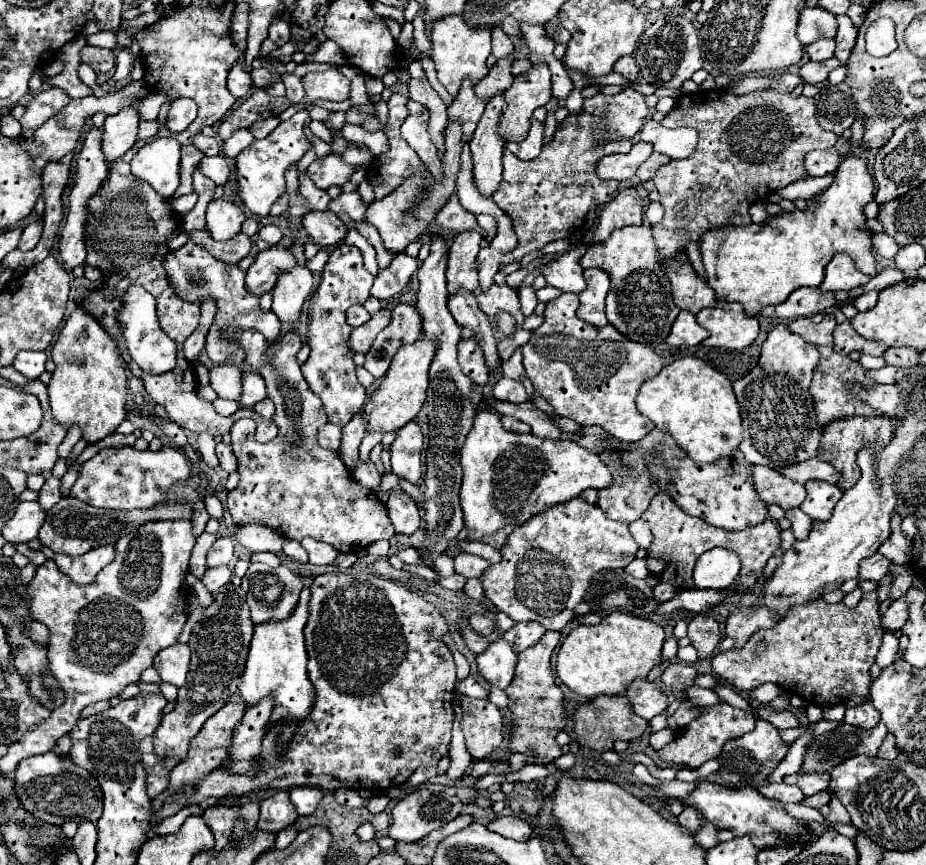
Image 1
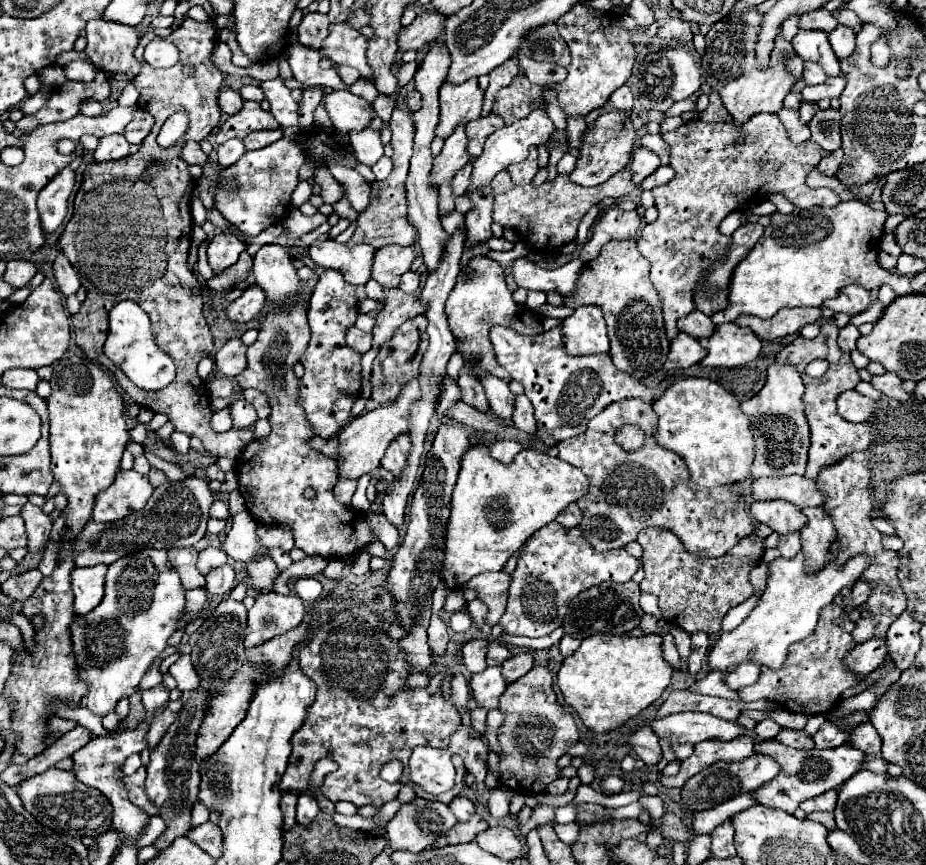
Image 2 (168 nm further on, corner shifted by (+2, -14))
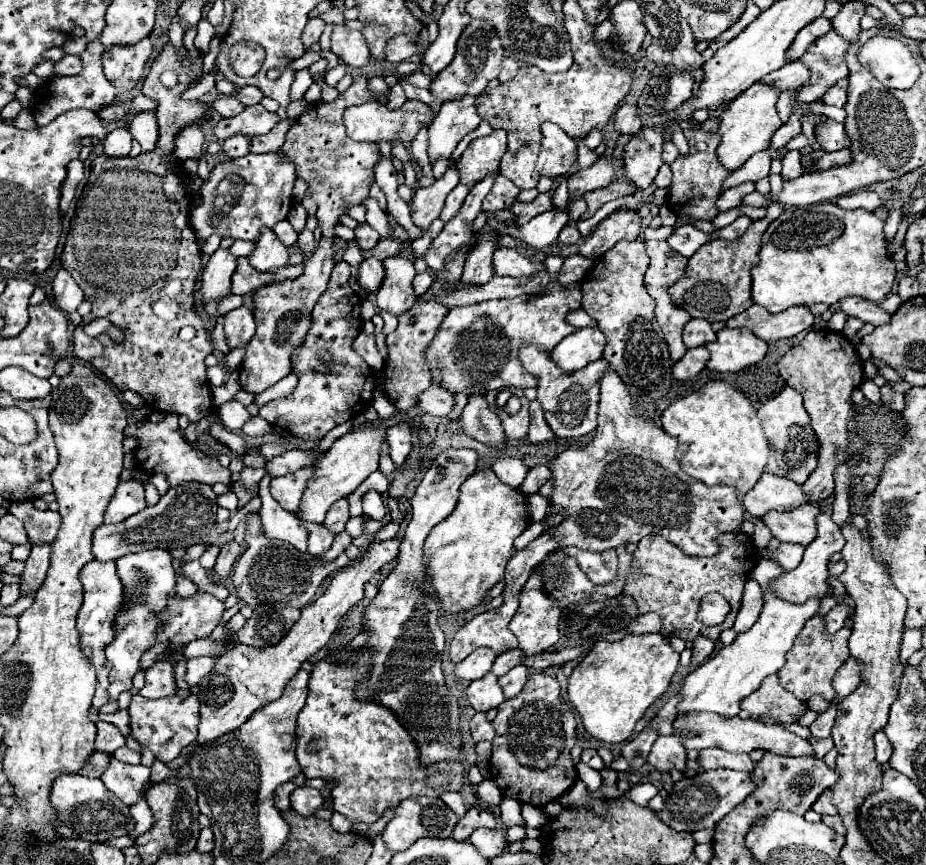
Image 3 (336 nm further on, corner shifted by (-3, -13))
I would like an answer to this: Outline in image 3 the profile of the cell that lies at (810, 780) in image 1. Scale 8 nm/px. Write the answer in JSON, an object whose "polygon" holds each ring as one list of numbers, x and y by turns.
{"polygon":[[829,789,823,791,823,795,819,795,819,799,813,803,811,809,813,809,815,813,819,813,819,815,835,815,837,809,835,809,833,803,831,803,831,791,829,791]]}

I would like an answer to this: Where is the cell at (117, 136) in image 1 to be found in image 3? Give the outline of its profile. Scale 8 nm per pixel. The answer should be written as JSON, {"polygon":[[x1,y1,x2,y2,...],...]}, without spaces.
{"polygon":[[117,127,113,129,105,139,103,139,103,147,105,147,105,155,109,157,127,157,131,151,131,133,125,127]]}

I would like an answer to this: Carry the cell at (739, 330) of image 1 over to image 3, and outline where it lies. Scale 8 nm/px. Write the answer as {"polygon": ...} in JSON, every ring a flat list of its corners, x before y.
{"polygon":[[721,329,717,341,705,345,711,353,707,367,711,371,737,373,743,367,759,363,767,353,767,343,749,329]]}

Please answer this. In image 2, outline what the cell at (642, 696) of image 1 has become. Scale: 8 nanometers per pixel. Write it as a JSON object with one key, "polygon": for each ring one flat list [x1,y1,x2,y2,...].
{"polygon":[[678,712,650,722,650,728,670,742,690,742,698,744,702,740,718,738,732,740,744,734,744,728,736,722,728,722,704,712]]}

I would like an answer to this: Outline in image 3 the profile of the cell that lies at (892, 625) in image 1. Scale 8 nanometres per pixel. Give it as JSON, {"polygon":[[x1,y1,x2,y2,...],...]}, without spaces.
{"polygon":[[847,659,847,663,835,673,835,679,833,679,833,689,839,699,843,699,845,695,851,695,857,689,861,679,859,675,861,675,859,663,855,659]]}

